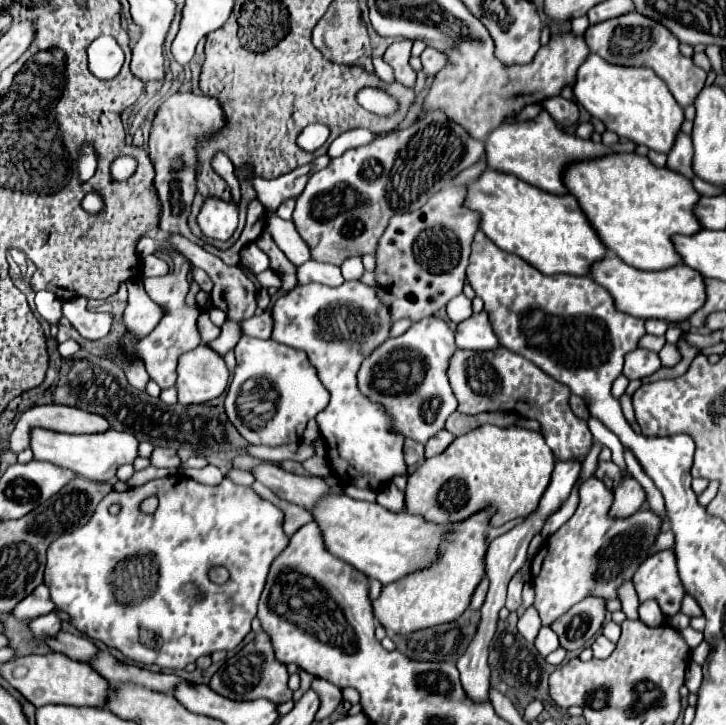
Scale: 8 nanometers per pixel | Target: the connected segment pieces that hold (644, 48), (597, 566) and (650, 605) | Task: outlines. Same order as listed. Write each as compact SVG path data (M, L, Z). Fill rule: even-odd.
M629 13L621 15L617 19L607 19L597 25L589 25L585 31L585 43L591 53L599 55L611 65L623 65L623 67L647 67L653 69L669 87L675 101L681 107L689 107L695 103L697 93L703 89L707 73L693 63L691 57L683 57L679 53L679 39L665 29L665 25L649 19L641 13ZM637 45L641 49L637 51Z
M589 477L579 489L579 505L573 517L561 525L539 549L531 563L531 583L535 587L535 603L533 607L539 611L543 625L553 625L561 615L565 615L575 603L585 597L603 597L603 599L617 599L617 591L625 581L631 581L639 565L649 557L649 551L655 545L657 535L661 533L663 519L655 515L651 509L639 509L637 513L625 519L609 517L609 509L613 505L613 491L605 487L603 481L597 477Z
M655 601L641 603L641 607L639 607L639 619L645 625L651 625L651 627L657 627L657 625L665 623L665 615L661 613L661 609L659 609L659 605Z

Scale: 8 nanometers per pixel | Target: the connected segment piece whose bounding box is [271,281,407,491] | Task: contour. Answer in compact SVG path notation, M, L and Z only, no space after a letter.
M345 281L341 287L325 287L325 285L299 285L293 291L281 295L273 307L273 333L271 339L283 345L289 345L293 349L301 349L307 353L311 365L317 369L317 375L325 389L331 393L329 405L315 417L319 425L319 433L327 443L327 449L331 451L329 465L339 477L339 483L343 479L343 485L353 477L353 485L369 491L377 491L381 485L391 481L395 475L405 475L407 465L403 459L403 443L405 437L397 431L393 431L393 417L387 413L387 409L381 403L375 403L361 395L357 387L357 371L365 357L369 357L381 343L389 339L389 331L393 325L391 313L387 305L379 299L375 287L365 285L361 281Z

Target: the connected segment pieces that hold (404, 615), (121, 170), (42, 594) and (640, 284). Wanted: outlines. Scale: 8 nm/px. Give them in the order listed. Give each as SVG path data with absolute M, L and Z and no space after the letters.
M481 511L473 515L473 519L465 519L465 523L451 525L455 539L449 543L449 547L445 547L445 555L437 567L413 573L397 583L383 587L381 595L373 601L373 611L375 619L387 631L387 635L411 635L421 629L449 623L469 607L469 599L485 573L485 535L491 515L491 511Z
M119 157L113 161L113 177L115 179L127 179L135 171L135 161L129 157Z
M41 585L31 595L27 595L23 601L19 601L17 607L11 611L11 615L21 621L31 621L31 619L51 613L53 609L55 609L55 605L49 597L49 589L45 585Z
M607 255L607 259L593 265L591 277L599 285L605 285L605 289L613 295L619 311L645 321L661 319L667 323L683 323L705 305L705 279L699 271L693 271L687 265L677 265L667 271L641 271L623 263L617 255Z

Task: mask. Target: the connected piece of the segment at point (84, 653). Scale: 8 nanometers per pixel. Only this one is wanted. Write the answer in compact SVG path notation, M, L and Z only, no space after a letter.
M59 633L55 639L47 641L49 647L53 651L59 651L59 653L65 653L69 655L71 659L75 661L83 661L83 663L89 663L93 657L97 657L99 649L87 639L87 637L77 637L77 635L71 635L71 633Z

